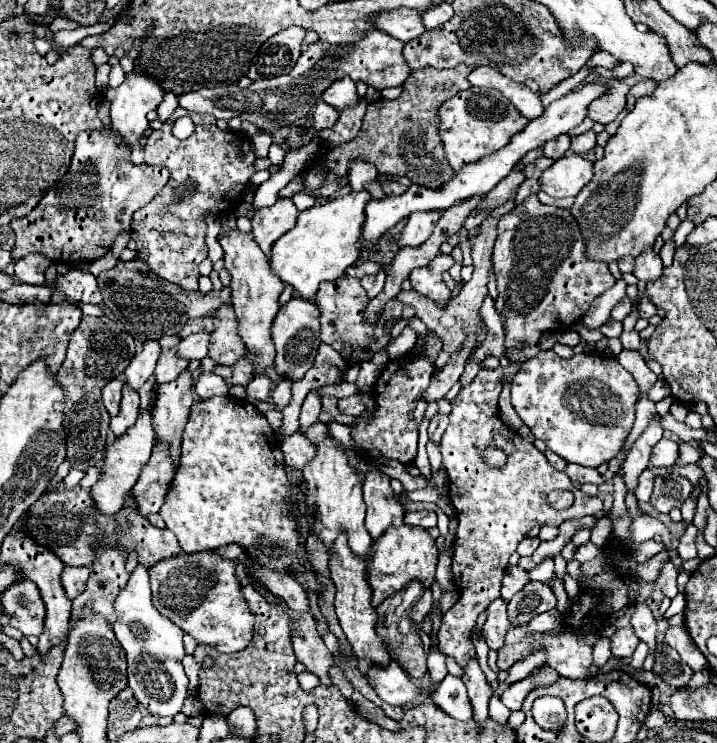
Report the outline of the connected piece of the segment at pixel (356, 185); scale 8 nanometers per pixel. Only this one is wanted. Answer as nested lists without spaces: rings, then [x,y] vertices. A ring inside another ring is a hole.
[[[356,157],[356,159],[350,161],[346,177],[348,177],[348,183],[350,183],[352,191],[358,193],[358,191],[364,189],[362,183],[366,183],[366,181],[374,181],[374,179],[376,179],[376,173],[374,173],[374,169],[372,169],[372,163],[368,163],[366,159]]]

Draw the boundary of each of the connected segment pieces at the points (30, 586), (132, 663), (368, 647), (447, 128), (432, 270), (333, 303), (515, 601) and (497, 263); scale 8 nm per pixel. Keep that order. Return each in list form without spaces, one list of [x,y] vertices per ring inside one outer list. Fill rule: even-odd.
[[[22,579],[18,585],[6,589],[6,593],[2,593],[2,607],[4,615],[10,617],[10,625],[20,629],[26,637],[38,637],[44,631],[46,607],[32,581]]]
[[[136,565],[130,573],[130,579],[122,593],[118,593],[114,601],[116,621],[112,625],[118,643],[126,651],[128,661],[128,687],[132,689],[138,703],[142,703],[154,715],[174,717],[186,699],[188,677],[182,667],[184,645],[182,645],[182,629],[162,617],[150,601],[150,583],[148,569]]]
[[[338,533],[338,537],[334,539],[332,547],[330,547],[330,561],[328,561],[328,569],[330,569],[330,577],[336,585],[336,599],[334,599],[334,607],[336,607],[336,615],[340,621],[340,627],[352,647],[354,657],[358,659],[358,671],[362,675],[368,673],[370,667],[386,667],[390,665],[390,655],[386,653],[386,645],[384,641],[376,635],[376,609],[370,605],[370,585],[366,581],[366,559],[358,557],[352,553],[352,549],[348,547],[348,537],[346,533]]]
[[[470,87],[454,95],[452,101],[446,101],[440,107],[438,117],[440,117],[440,137],[446,149],[448,163],[452,165],[454,171],[502,149],[502,145],[508,145],[512,135],[522,131],[528,123],[528,119],[522,117],[518,109],[506,97],[502,97],[502,93],[486,87]]]
[[[440,253],[440,255],[436,255],[426,267],[414,269],[414,271],[410,273],[410,283],[412,283],[412,287],[414,287],[418,293],[422,293],[422,295],[426,295],[426,297],[430,297],[430,299],[434,299],[434,301],[438,301],[438,305],[444,305],[444,303],[450,299],[450,289],[446,287],[442,275],[444,275],[452,265],[454,265],[452,255]]]
[[[342,277],[338,281],[320,285],[320,289],[316,293],[316,305],[320,309],[320,323],[322,323],[320,341],[330,345],[334,351],[338,351],[348,367],[352,367],[356,363],[362,363],[362,361],[370,361],[374,353],[384,351],[388,341],[390,341],[390,329],[386,325],[390,321],[398,321],[402,317],[402,307],[404,305],[394,297],[384,305],[382,315],[378,317],[378,321],[374,325],[370,325],[364,319],[364,311],[366,311],[368,301],[370,299],[368,299],[366,291],[362,289],[360,281],[352,279],[352,277]]]
[[[532,581],[524,585],[510,601],[508,601],[508,617],[512,623],[530,621],[536,615],[554,609],[556,607],[556,595],[546,583]]]
[[[536,195],[500,219],[492,261],[498,281],[494,307],[504,319],[506,349],[516,349],[520,343],[536,345],[546,331],[570,329],[590,303],[616,283],[606,263],[586,257],[586,241],[572,213],[540,203]]]

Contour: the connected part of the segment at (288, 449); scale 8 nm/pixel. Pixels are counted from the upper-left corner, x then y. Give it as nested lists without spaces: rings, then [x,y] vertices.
[[[292,433],[288,439],[282,439],[280,447],[284,451],[286,465],[294,469],[302,469],[310,461],[310,457],[314,457],[312,441],[302,433]]]

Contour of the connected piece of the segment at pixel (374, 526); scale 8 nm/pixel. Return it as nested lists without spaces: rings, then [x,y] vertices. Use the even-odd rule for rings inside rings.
[[[378,469],[368,471],[364,477],[364,501],[368,505],[366,529],[372,539],[378,539],[392,525],[402,525],[404,507],[394,499],[390,477]]]

